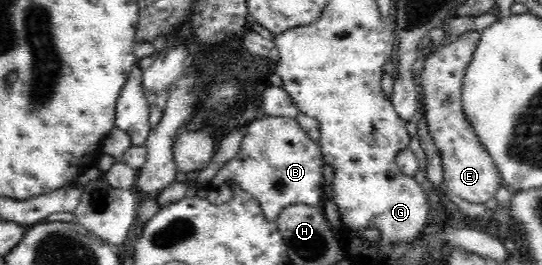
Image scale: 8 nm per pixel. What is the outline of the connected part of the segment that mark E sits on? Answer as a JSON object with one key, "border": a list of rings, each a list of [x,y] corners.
{"border":[[[470,30],[466,34],[460,34],[456,41],[442,44],[425,60],[421,74],[425,117],[430,136],[442,157],[444,182],[450,192],[474,204],[482,204],[494,198],[494,194],[503,184],[492,157],[482,146],[463,111],[462,80],[479,40],[480,33],[477,30]]]}

